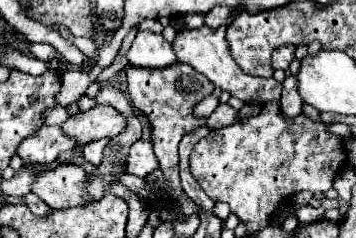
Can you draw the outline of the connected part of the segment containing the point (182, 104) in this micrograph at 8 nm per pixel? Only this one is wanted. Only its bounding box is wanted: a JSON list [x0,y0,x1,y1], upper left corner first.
[125,63,213,201]

